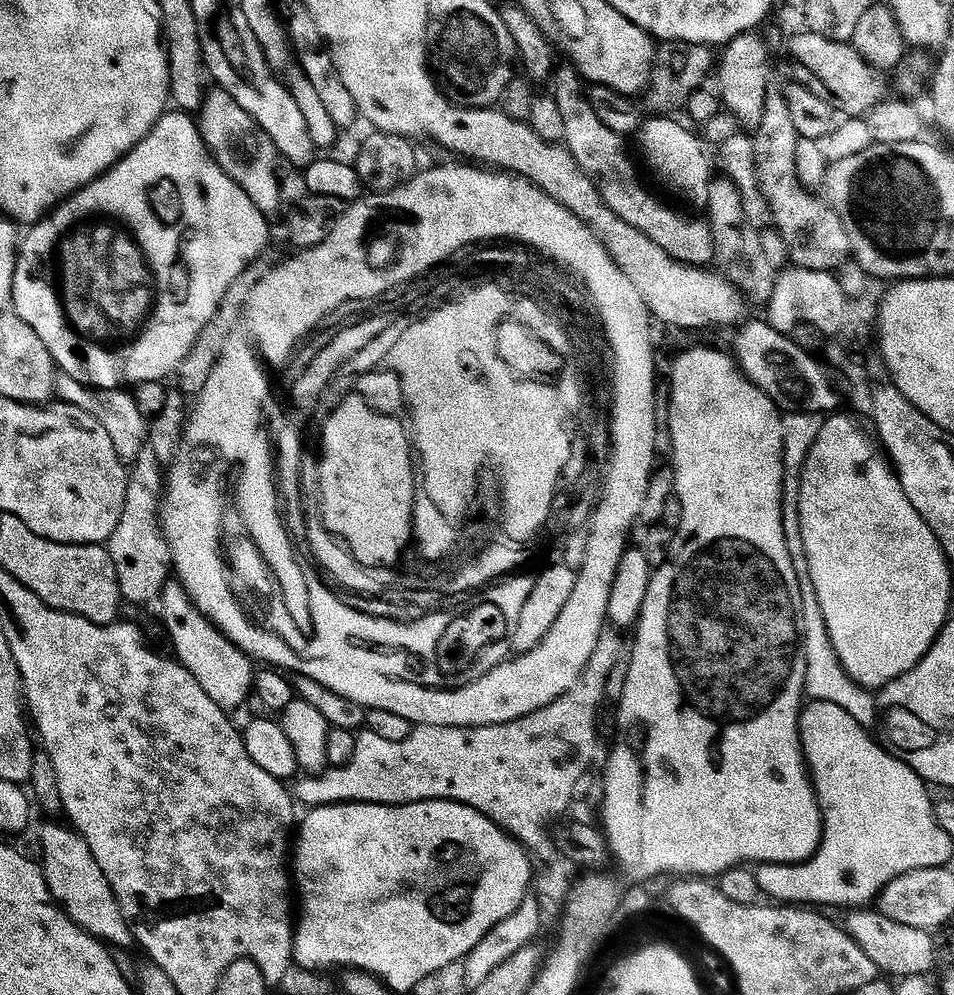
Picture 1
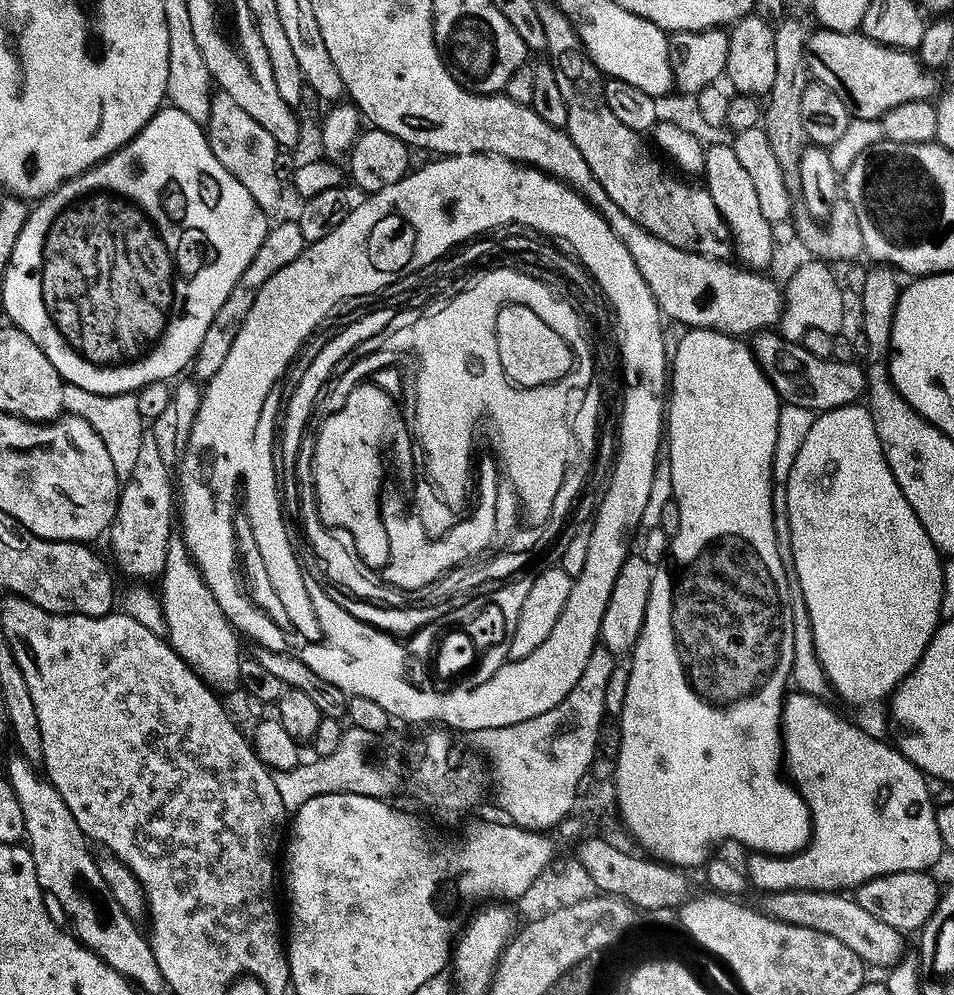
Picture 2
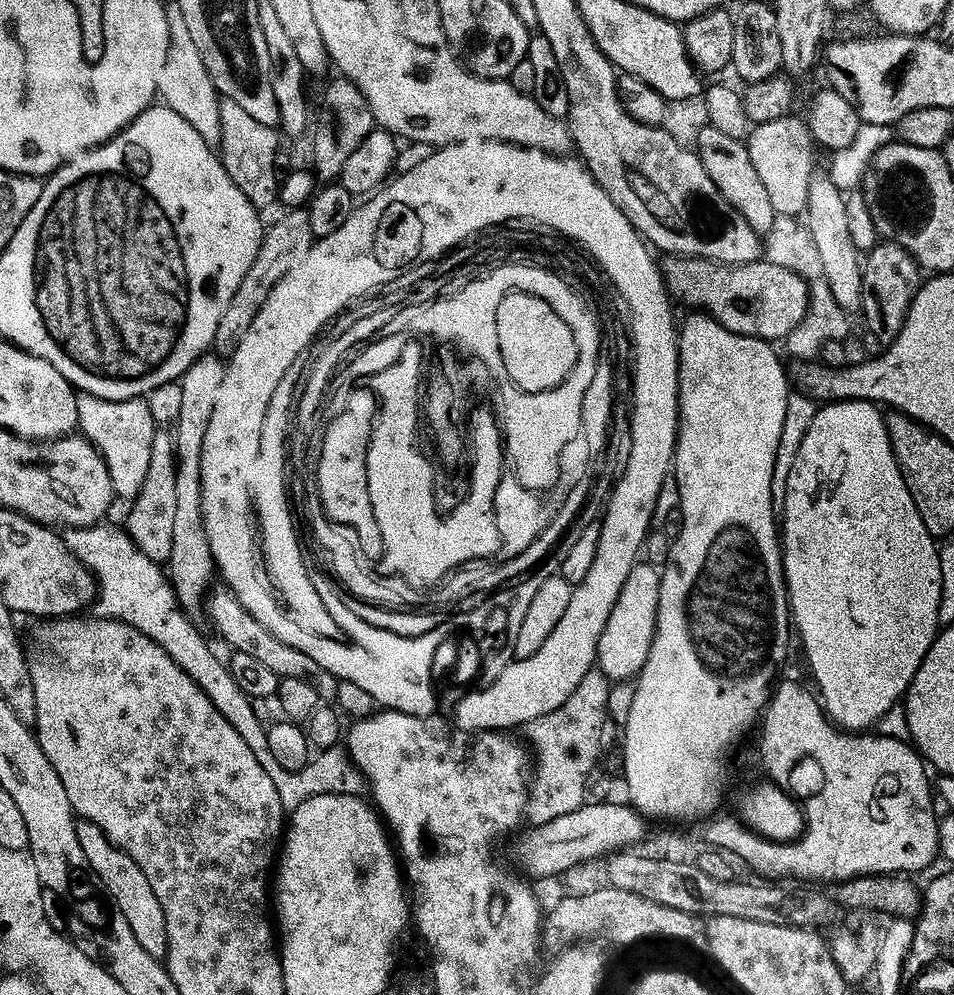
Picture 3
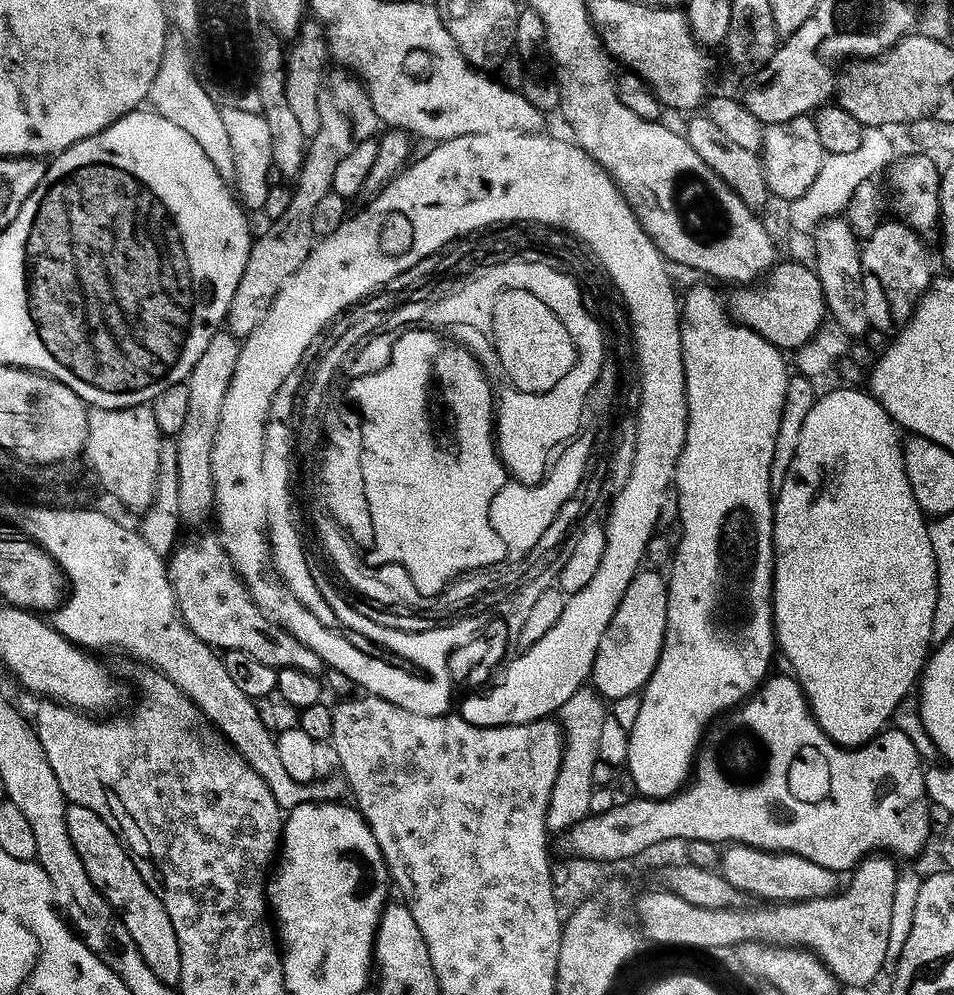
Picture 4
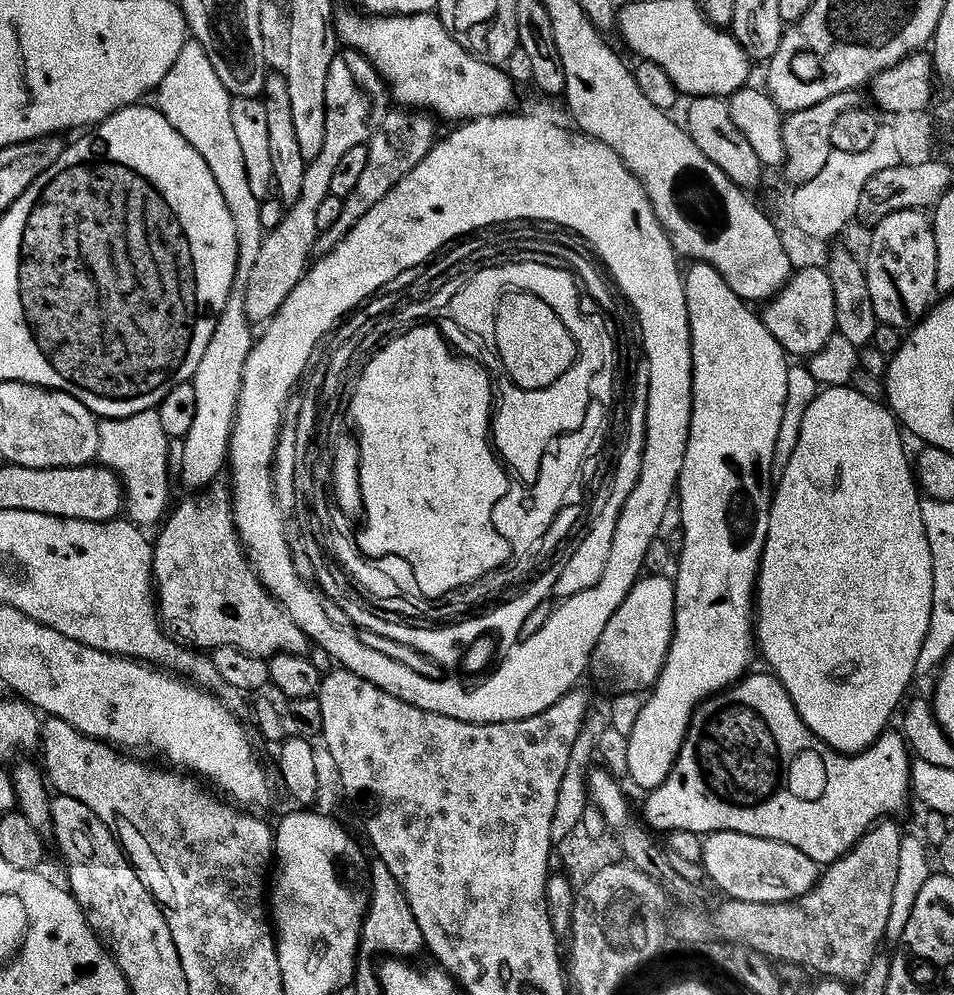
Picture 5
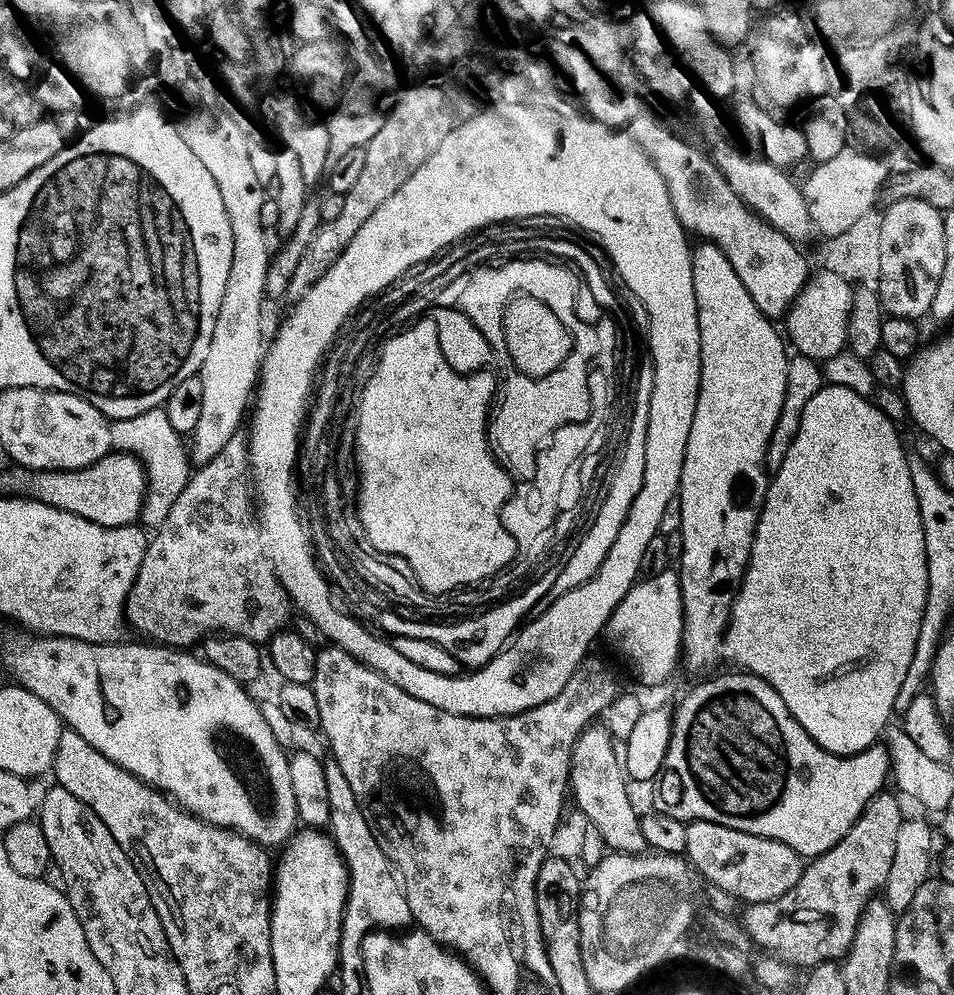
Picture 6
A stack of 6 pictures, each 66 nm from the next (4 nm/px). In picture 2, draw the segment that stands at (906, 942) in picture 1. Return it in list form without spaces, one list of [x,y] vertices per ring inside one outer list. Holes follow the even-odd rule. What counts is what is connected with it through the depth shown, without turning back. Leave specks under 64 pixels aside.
[[[782,890],[766,892],[759,897],[759,911],[778,922],[786,922],[796,926],[806,926],[818,930],[822,934],[830,934],[830,938],[838,938],[842,946],[846,946],[865,965],[877,964],[883,970],[892,968],[905,955],[905,937],[894,926],[886,926],[886,922],[878,922],[874,914],[862,910],[851,895],[839,892],[811,892],[810,890]]]

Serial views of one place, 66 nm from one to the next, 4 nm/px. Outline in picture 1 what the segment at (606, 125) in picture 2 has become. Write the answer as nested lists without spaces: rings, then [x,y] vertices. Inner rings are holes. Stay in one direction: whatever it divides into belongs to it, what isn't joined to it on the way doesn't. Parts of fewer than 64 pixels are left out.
[[[561,63],[554,72],[556,89],[554,95],[558,102],[558,110],[562,113],[563,143],[572,157],[580,163],[582,170],[596,183],[606,206],[622,218],[622,222],[630,222],[634,230],[642,230],[646,238],[658,242],[662,250],[666,250],[674,258],[687,264],[708,266],[716,256],[716,239],[712,236],[712,225],[707,219],[687,216],[676,208],[671,208],[664,200],[659,200],[650,189],[644,188],[640,176],[636,173],[636,164],[628,157],[628,148],[624,145],[625,137],[598,118],[591,101],[588,100],[585,81],[571,64]]]

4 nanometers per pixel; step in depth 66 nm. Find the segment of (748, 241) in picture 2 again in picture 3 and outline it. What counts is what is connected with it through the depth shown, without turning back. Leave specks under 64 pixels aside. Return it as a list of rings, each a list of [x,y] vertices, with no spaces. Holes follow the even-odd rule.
[[[707,126],[698,134],[694,151],[699,156],[702,166],[706,166],[710,182],[718,186],[722,198],[729,206],[758,234],[768,232],[777,212],[774,206],[770,206],[770,198],[766,195],[766,186],[762,186],[762,178],[758,178],[758,170],[754,170],[753,164],[750,163],[745,141],[735,140],[730,138],[730,134],[722,134],[722,130]]]

